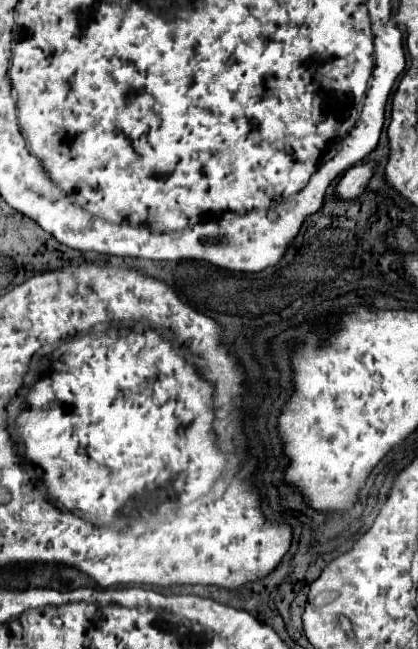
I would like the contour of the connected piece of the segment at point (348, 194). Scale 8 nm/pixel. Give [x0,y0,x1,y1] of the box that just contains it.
[335,162,375,200]

